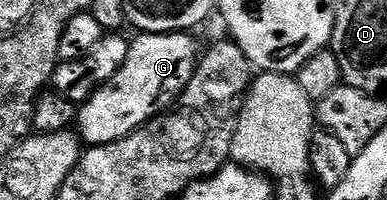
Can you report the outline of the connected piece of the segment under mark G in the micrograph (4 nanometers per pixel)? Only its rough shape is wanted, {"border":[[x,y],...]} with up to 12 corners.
{"border":[[141,33],[80,104],[98,147],[176,103],[197,71],[193,35]]}

